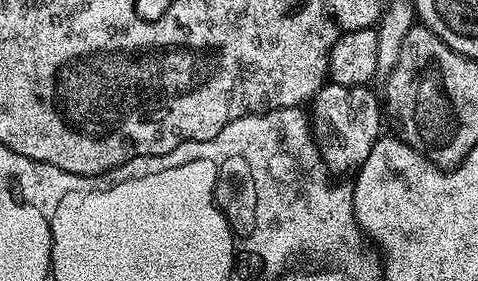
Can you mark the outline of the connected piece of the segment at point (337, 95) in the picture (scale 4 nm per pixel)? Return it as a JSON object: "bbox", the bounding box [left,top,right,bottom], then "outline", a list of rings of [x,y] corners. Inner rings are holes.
{"bbox":[311,83,383,173],"outline":[[[326,83],[311,101],[311,131],[317,147],[321,149],[321,159],[330,173],[356,173],[361,163],[371,154],[371,146],[382,135],[381,120],[383,108],[373,97],[372,87],[348,88],[342,84]]]}

